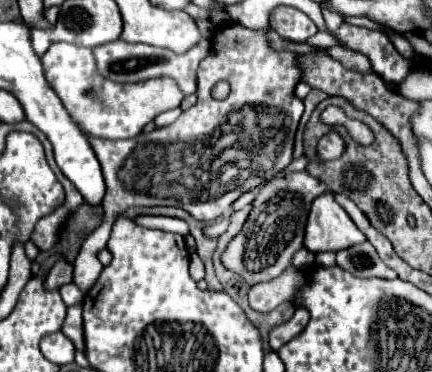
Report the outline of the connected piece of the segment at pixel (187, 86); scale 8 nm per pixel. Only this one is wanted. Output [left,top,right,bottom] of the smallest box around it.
[94,40,210,96]

